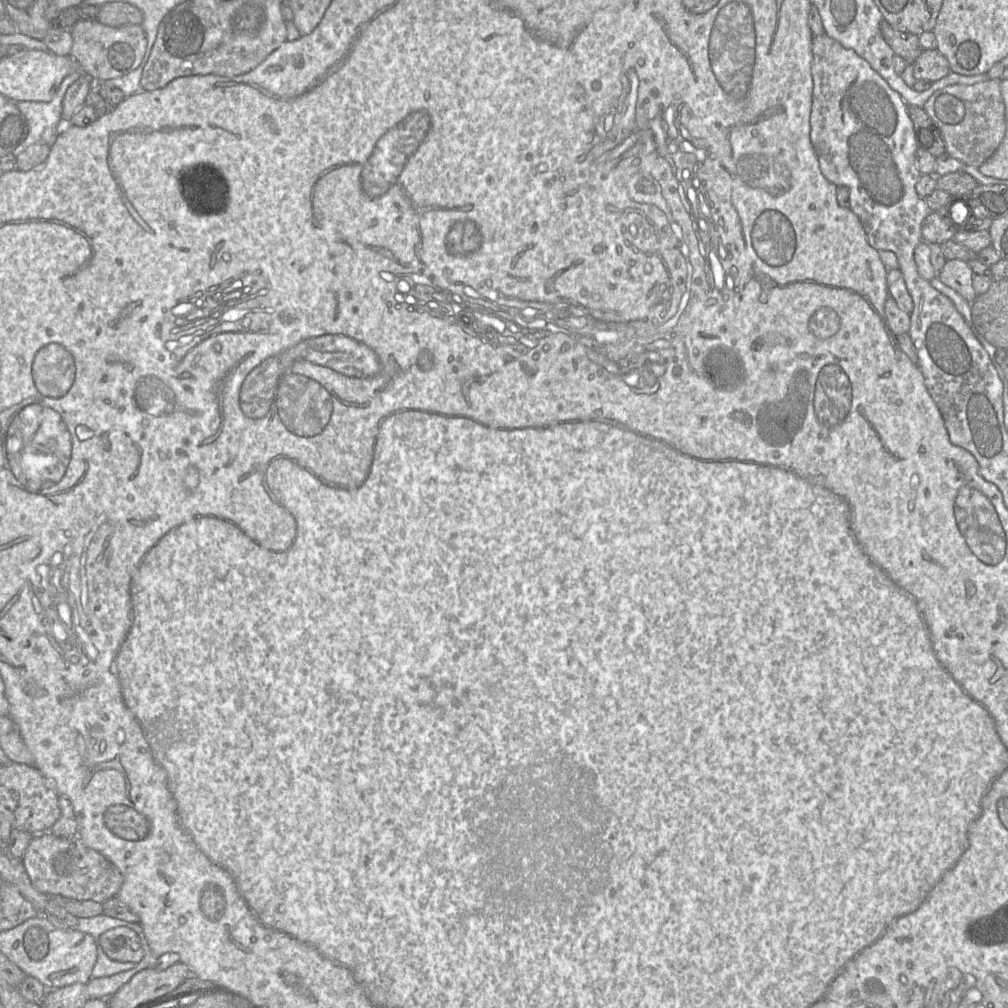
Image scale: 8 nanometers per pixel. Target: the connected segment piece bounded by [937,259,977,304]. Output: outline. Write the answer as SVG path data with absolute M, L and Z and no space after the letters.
M953 259L945 262L937 277L943 284L955 290L972 304L977 297L972 284L973 274L968 261Z

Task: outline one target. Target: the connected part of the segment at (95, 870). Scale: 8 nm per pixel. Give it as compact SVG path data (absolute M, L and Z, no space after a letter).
M50 831L36 834L22 863L33 886L48 896L104 903L116 897L124 881L122 873L99 852L85 846L78 837L64 838Z

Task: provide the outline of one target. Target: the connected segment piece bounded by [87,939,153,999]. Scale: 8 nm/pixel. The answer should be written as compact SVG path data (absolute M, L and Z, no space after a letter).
M141 939L144 956L137 965L130 970L120 972L111 976L90 979L87 983L89 999L109 999L130 979L144 969L144 963L153 955L146 939Z

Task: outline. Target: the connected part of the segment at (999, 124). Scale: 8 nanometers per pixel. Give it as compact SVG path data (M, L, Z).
M1001 79L971 85L954 84L934 92L923 110L934 121L945 143L945 153L964 165L979 168L998 149L1006 133L1006 110Z

